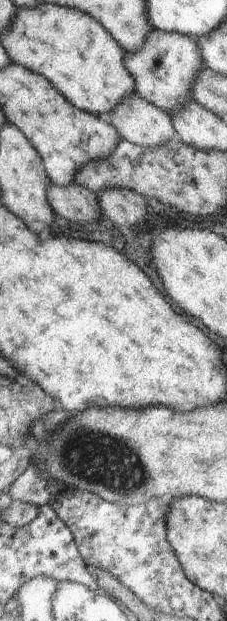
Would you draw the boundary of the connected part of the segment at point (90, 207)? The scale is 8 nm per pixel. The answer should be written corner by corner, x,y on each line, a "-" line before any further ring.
76,181
69,185
62,186
53,182
48,185
48,198
52,208
57,214
63,216
68,221
79,221
79,223
89,223
89,219
97,220
97,209
100,209
98,195
84,185
79,185

